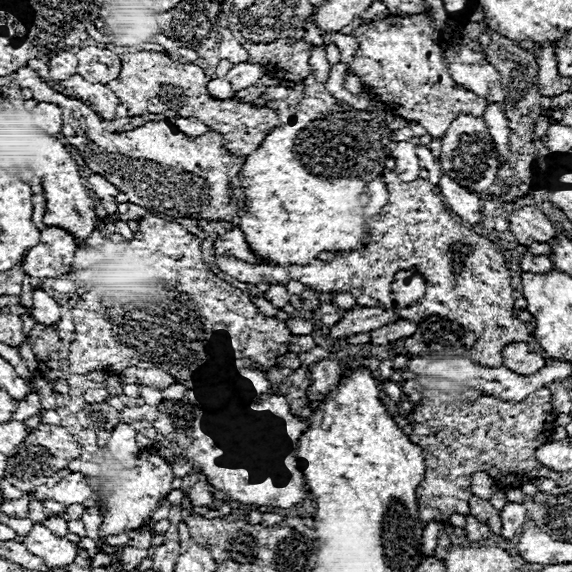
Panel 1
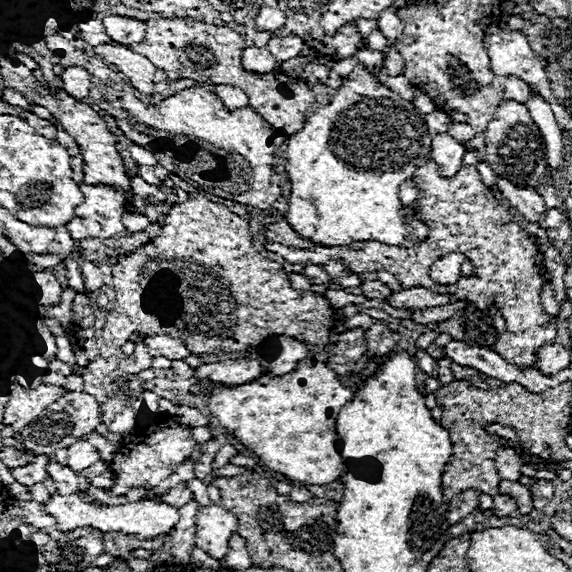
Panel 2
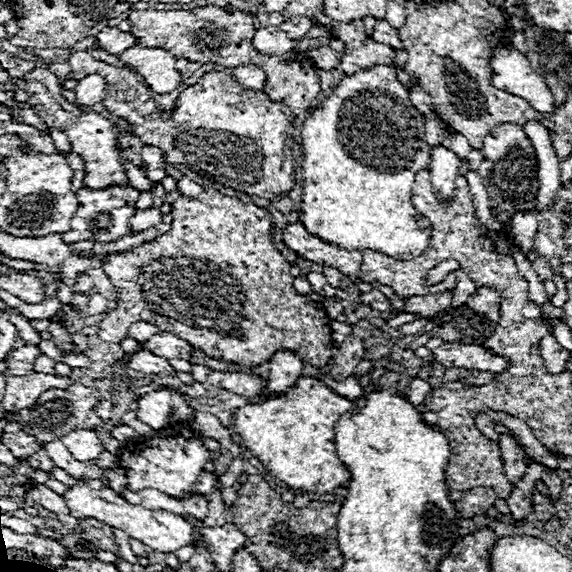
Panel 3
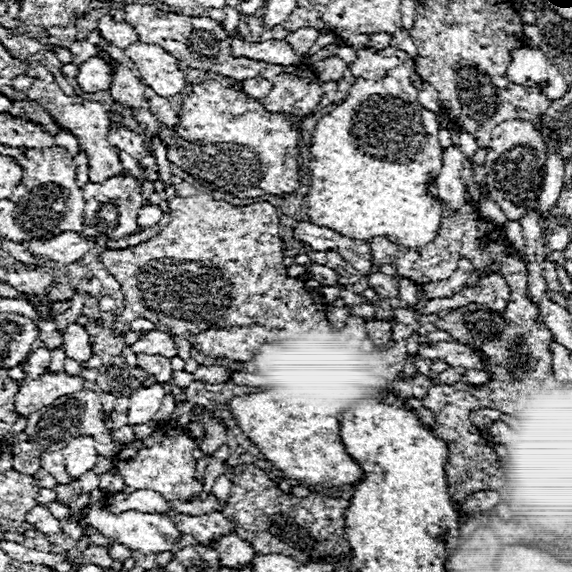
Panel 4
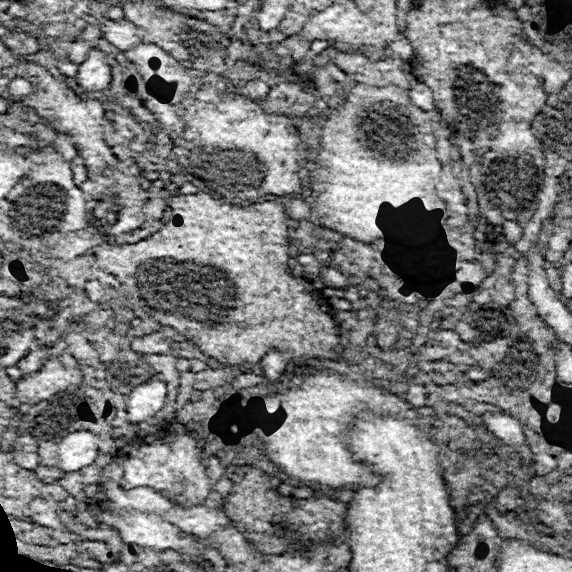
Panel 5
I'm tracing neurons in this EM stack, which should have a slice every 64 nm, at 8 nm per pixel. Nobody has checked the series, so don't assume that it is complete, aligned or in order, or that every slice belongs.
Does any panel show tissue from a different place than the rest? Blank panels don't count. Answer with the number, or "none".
none

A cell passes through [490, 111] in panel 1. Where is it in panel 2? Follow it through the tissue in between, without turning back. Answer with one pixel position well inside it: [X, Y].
[541, 111]

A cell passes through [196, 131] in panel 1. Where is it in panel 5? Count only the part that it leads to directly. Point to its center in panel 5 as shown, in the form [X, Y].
[257, 89]

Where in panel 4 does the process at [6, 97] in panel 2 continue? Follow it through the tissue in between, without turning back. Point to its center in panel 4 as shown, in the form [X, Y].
[30, 109]

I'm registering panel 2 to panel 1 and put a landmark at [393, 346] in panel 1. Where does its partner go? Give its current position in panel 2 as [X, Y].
[432, 326]

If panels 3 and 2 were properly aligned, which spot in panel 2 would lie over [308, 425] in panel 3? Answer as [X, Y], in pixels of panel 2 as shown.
[311, 412]

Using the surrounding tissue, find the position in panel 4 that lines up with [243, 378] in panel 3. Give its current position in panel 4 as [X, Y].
[229, 368]

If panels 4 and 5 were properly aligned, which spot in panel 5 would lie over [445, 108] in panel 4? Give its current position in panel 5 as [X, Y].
[441, 108]

